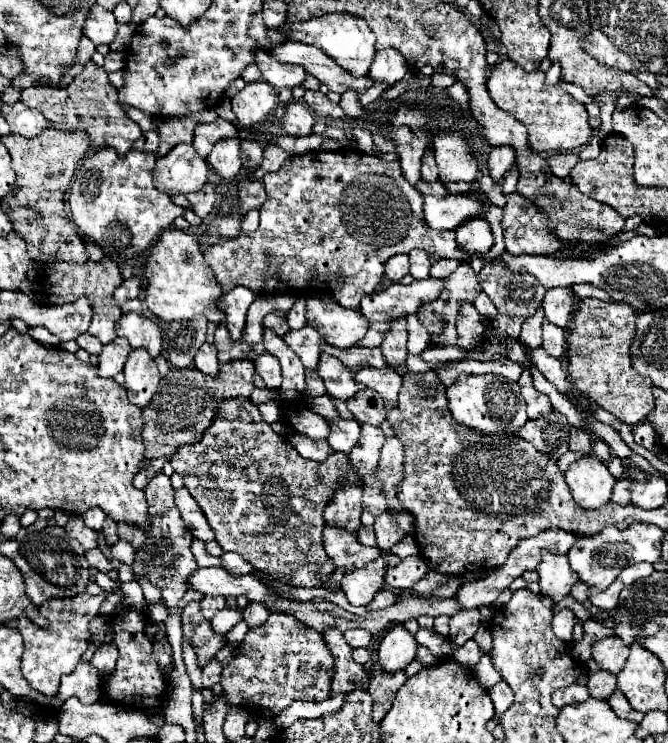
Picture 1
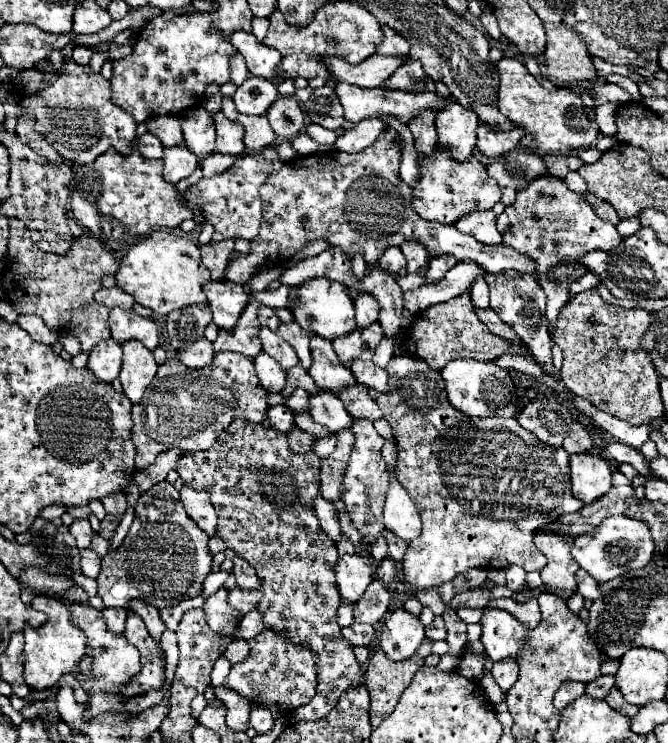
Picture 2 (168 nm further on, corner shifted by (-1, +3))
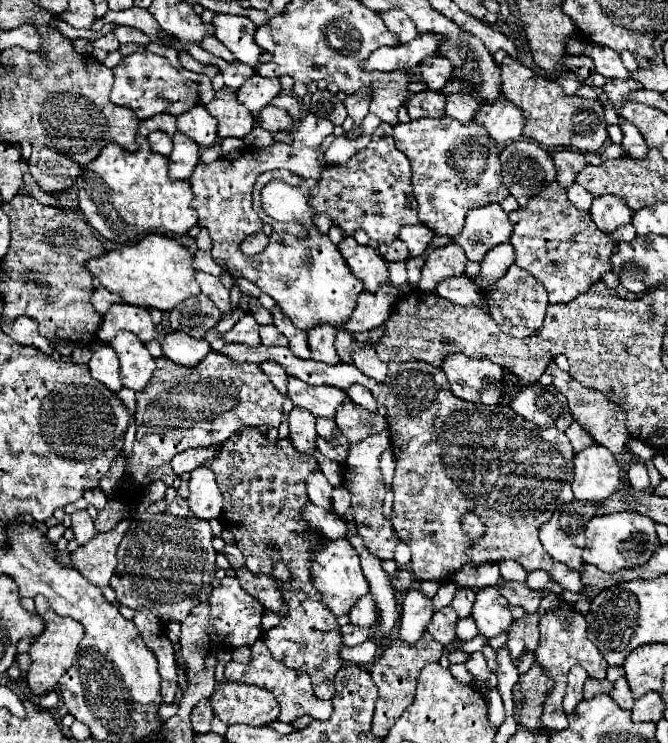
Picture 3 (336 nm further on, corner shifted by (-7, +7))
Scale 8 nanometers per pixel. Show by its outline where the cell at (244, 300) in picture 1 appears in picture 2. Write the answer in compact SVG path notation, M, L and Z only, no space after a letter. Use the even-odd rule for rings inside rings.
M209 281L203 285L203 291L207 295L207 303L213 313L213 321L221 329L233 329L239 315L245 309L249 293L243 289L243 285L235 285L231 281Z

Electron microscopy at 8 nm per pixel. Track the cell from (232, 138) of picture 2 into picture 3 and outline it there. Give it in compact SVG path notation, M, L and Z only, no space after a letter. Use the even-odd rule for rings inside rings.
M229 87L217 91L213 101L209 101L205 107L217 119L219 123L217 133L221 139L225 137L243 139L253 129L253 121L255 121L253 115L237 101L237 93L231 91Z

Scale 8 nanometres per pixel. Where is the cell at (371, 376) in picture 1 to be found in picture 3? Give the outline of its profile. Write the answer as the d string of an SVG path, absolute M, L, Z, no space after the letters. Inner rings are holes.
M365 347L365 349L361 349L361 351L355 351L355 353L353 353L353 363L355 363L367 377L371 377L371 379L375 379L375 381L379 381L379 383L383 383L385 377L387 377L387 373L389 373L387 363L383 363L383 361L377 357L377 353L375 353L373 347L371 347L371 349Z

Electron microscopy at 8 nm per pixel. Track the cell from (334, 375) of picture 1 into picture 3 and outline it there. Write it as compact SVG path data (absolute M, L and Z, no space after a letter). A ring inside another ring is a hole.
M317 325L307 331L309 339L309 349L311 349L311 359L327 363L327 365L339 365L341 359L335 351L335 333L337 329L331 325Z

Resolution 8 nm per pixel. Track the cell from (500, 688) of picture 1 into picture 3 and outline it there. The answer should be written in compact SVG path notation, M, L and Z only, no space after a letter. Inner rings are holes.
M539 613L533 615L525 615L523 619L517 619L513 623L513 629L509 631L509 643L507 649L511 653L511 663L517 665L521 655L527 651L535 651L537 643L539 643Z

